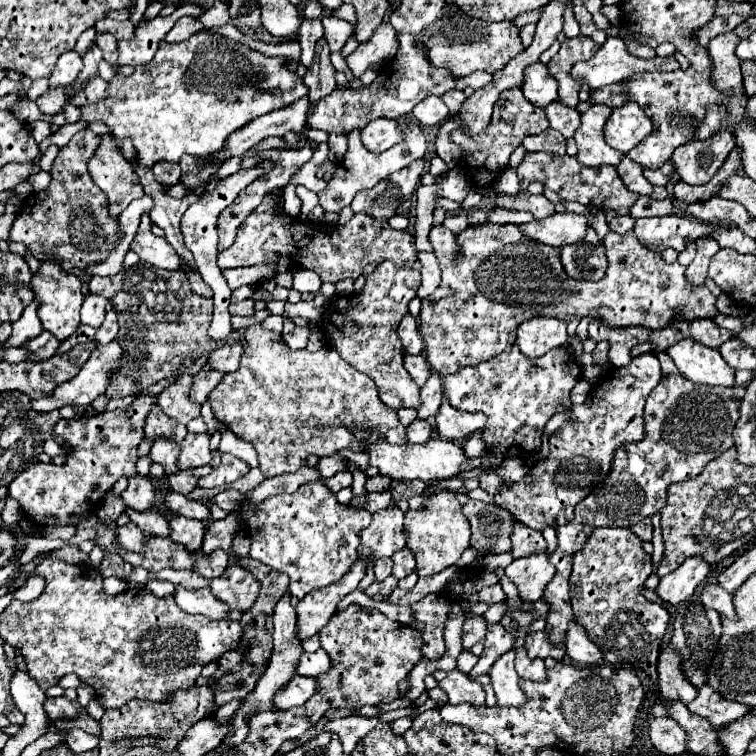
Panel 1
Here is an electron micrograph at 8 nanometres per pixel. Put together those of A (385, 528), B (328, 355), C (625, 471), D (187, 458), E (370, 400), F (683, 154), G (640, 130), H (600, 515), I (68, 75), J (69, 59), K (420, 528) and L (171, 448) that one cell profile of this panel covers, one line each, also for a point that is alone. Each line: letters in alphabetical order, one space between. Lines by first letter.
A
B E
C H
D
F
G
I J
K
L

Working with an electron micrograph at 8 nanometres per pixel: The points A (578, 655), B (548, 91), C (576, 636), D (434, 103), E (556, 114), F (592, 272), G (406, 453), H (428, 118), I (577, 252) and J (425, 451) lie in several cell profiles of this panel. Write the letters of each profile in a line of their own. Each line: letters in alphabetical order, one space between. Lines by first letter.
A C
B
D H
E
F I
G J

